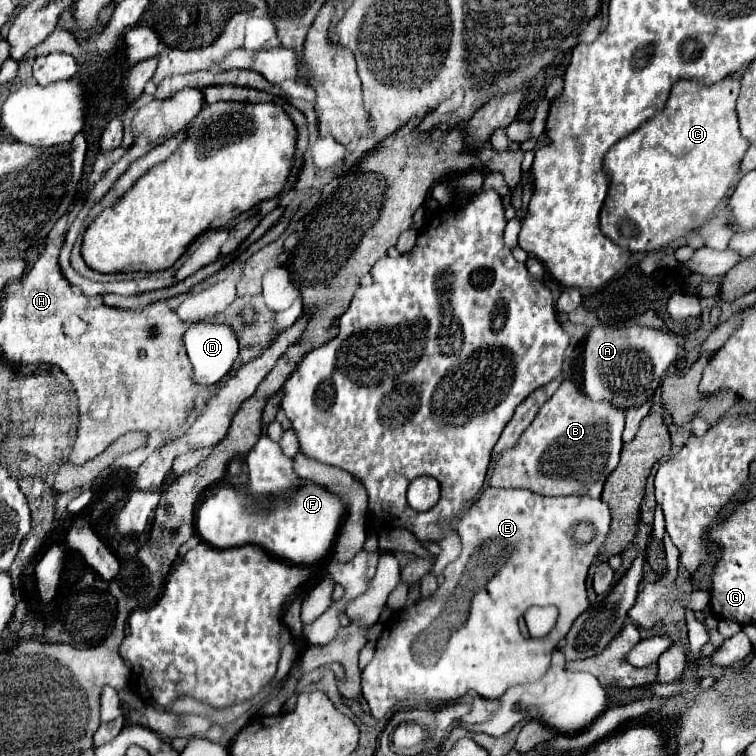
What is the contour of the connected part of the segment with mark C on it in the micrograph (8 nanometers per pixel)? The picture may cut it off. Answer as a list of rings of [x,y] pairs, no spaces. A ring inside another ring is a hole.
[[[727,76],[727,78],[715,82],[715,86],[695,86],[695,82],[677,82],[669,94],[667,106],[659,114],[655,114],[655,118],[651,118],[651,122],[645,122],[641,128],[637,128],[635,132],[627,134],[619,142],[615,142],[615,146],[611,146],[611,150],[605,154],[605,160],[603,160],[603,170],[605,170],[605,174],[609,174],[609,192],[603,202],[603,208],[601,208],[601,230],[611,242],[615,242],[619,246],[627,246],[629,252],[655,252],[655,250],[661,250],[661,248],[681,240],[689,230],[699,228],[703,222],[707,222],[713,216],[715,208],[719,206],[719,202],[723,200],[723,196],[727,194],[727,190],[733,182],[733,176],[743,160],[745,150],[749,148],[749,142],[739,132],[739,118],[737,118],[737,110],[735,110],[737,96],[739,96],[739,78]]]

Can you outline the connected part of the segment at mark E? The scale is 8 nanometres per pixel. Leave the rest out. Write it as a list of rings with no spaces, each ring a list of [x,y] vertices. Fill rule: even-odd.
[[[487,488],[473,504],[469,504],[459,520],[457,520],[457,534],[461,538],[461,554],[455,562],[447,564],[447,568],[443,570],[443,584],[437,588],[437,592],[429,598],[421,598],[415,606],[411,608],[405,608],[403,614],[395,614],[387,624],[385,624],[385,630],[379,638],[379,644],[377,644],[377,650],[375,650],[375,656],[373,660],[365,666],[363,674],[361,674],[361,688],[363,688],[363,698],[367,700],[369,708],[371,708],[371,714],[381,720],[395,704],[399,702],[421,702],[421,700],[427,700],[427,702],[451,702],[451,700],[459,700],[461,696],[465,696],[469,690],[475,690],[481,698],[487,698],[487,700],[497,700],[509,686],[513,684],[525,684],[525,682],[533,682],[533,680],[539,680],[545,670],[549,668],[549,662],[551,662],[551,652],[559,646],[559,642],[567,636],[571,624],[575,622],[575,618],[585,612],[585,608],[589,606],[587,602],[587,590],[585,590],[585,576],[589,572],[589,566],[595,558],[595,554],[599,552],[607,532],[609,532],[609,524],[611,524],[611,516],[609,516],[609,508],[603,500],[593,500],[593,498],[587,498],[587,496],[557,496],[557,498],[547,498],[547,496],[539,496],[539,494],[533,494],[529,490],[499,490],[499,488]],[[581,522],[587,522],[593,526],[595,530],[595,536],[591,542],[587,544],[579,544],[575,538],[573,538],[573,530],[577,524]],[[533,604],[553,604],[559,608],[559,622],[557,626],[545,636],[545,638],[523,638],[521,636],[521,630],[519,630],[519,618],[525,614],[525,610]]]

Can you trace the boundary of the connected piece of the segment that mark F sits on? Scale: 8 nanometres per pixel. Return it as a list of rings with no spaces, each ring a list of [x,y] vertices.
[[[263,434],[257,444],[251,448],[251,452],[246,455],[245,463],[249,468],[249,484],[243,490],[217,490],[213,496],[209,496],[199,512],[197,512],[197,534],[201,540],[217,550],[227,550],[227,548],[239,548],[245,544],[255,544],[263,548],[267,554],[271,554],[277,560],[311,568],[323,562],[329,554],[331,548],[335,546],[337,532],[343,526],[343,520],[347,516],[347,502],[341,494],[331,492],[325,484],[305,480],[301,478],[295,468],[293,468],[293,458],[287,458],[281,450],[281,444],[271,440],[267,434]]]

